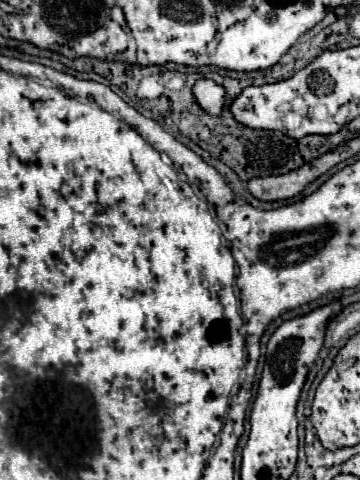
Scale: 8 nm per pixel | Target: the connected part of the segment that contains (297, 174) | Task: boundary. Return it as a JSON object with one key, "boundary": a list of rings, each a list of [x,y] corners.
{"boundary":[[[330,150],[330,152],[322,154],[320,158],[312,160],[310,164],[290,170],[288,174],[252,178],[252,180],[248,180],[248,190],[252,192],[252,196],[256,196],[258,200],[264,200],[264,202],[286,200],[286,198],[292,198],[298,192],[302,192],[312,180],[316,180],[318,176],[328,172],[340,160],[342,160],[340,154],[336,150]]]}

